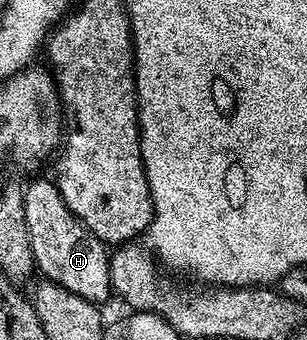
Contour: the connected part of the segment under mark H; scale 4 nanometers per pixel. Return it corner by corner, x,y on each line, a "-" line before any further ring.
55,179
36,180
24,188
26,198
26,230
30,230
30,246
34,250
39,275
58,286
78,294
97,306
113,295
110,282
109,249
73,214
62,198

